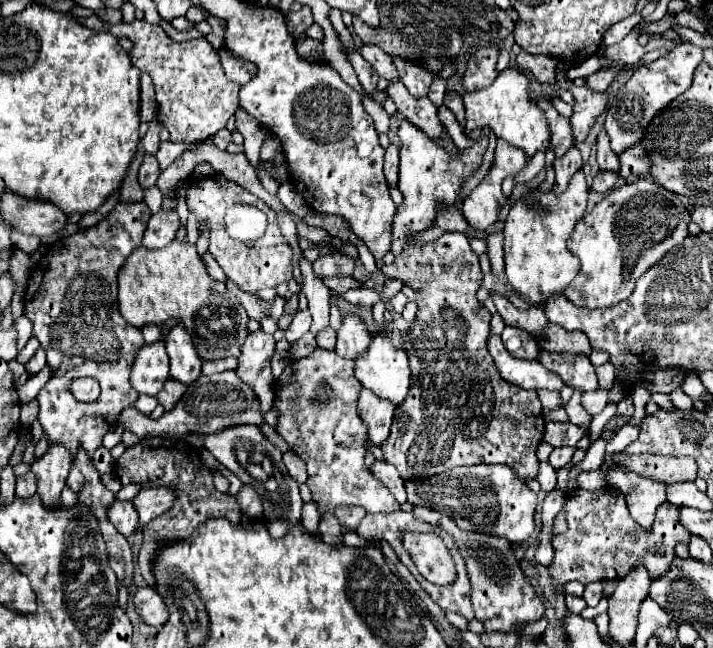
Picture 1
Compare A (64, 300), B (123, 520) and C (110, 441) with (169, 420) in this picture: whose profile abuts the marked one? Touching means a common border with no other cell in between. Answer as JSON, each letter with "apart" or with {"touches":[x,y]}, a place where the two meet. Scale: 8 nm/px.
{"A":{"touches":[121,411]},"B":"apart","C":{"touches":[122,425]}}

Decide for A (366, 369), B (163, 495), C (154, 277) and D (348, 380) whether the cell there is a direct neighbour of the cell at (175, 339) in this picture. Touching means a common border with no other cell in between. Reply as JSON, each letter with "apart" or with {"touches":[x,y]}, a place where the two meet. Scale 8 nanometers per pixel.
{"A":"apart","B":"apart","C":{"touches":[193,341]},"D":"apart"}

